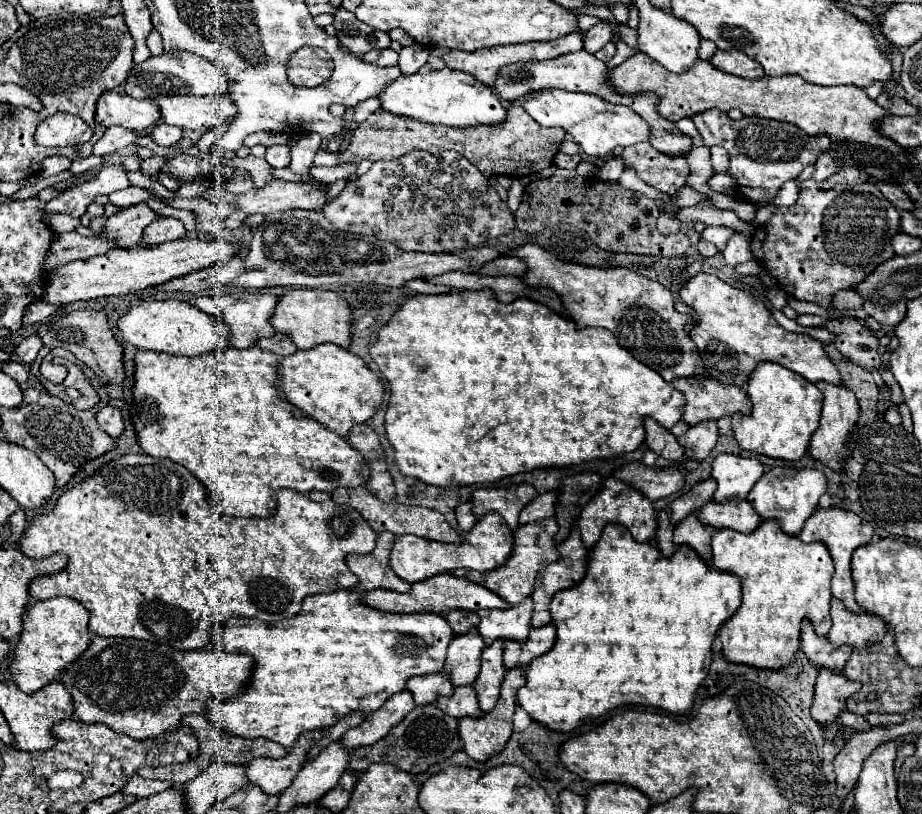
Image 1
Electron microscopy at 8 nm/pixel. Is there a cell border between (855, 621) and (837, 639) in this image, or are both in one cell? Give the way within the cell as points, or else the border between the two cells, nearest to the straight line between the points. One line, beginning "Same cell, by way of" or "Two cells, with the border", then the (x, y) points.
Same cell, by way of (837, 636)

